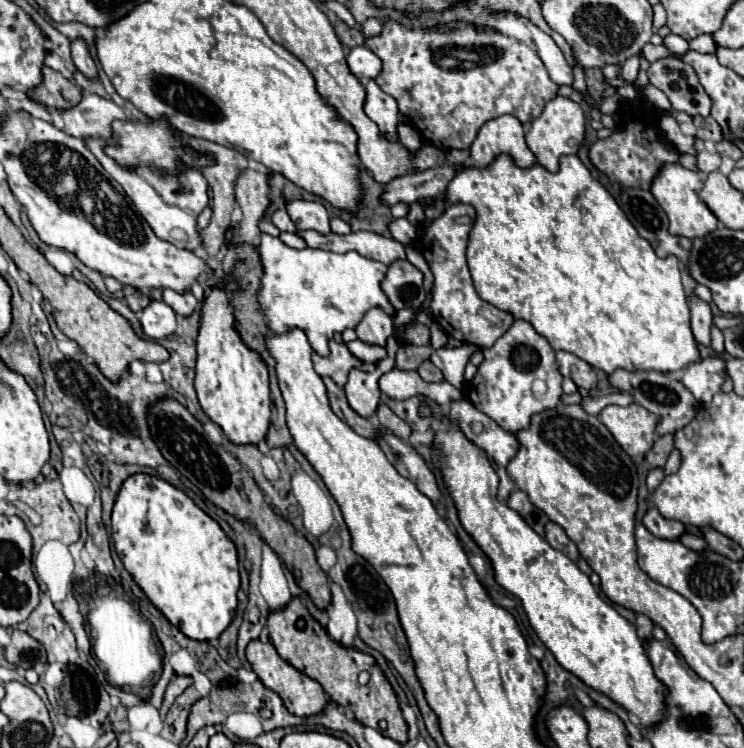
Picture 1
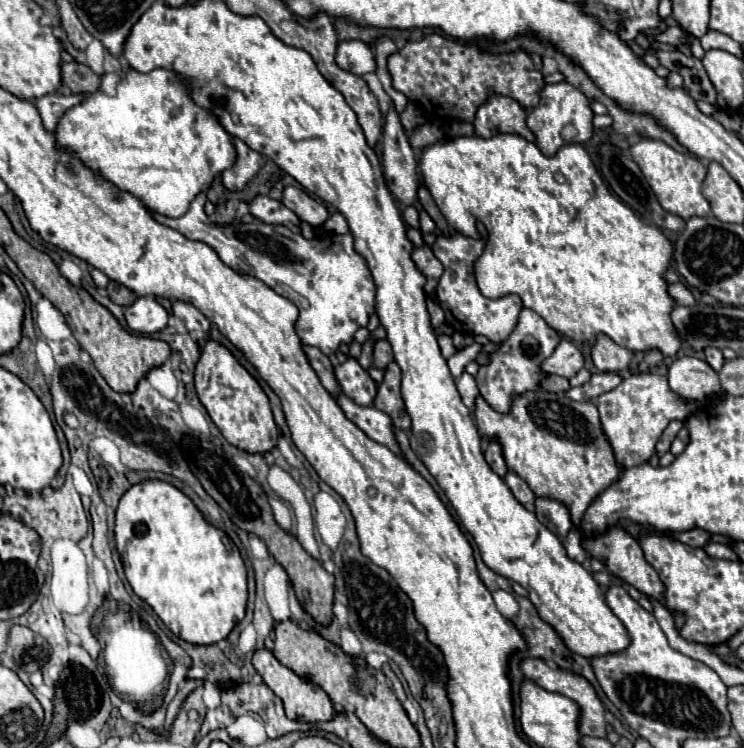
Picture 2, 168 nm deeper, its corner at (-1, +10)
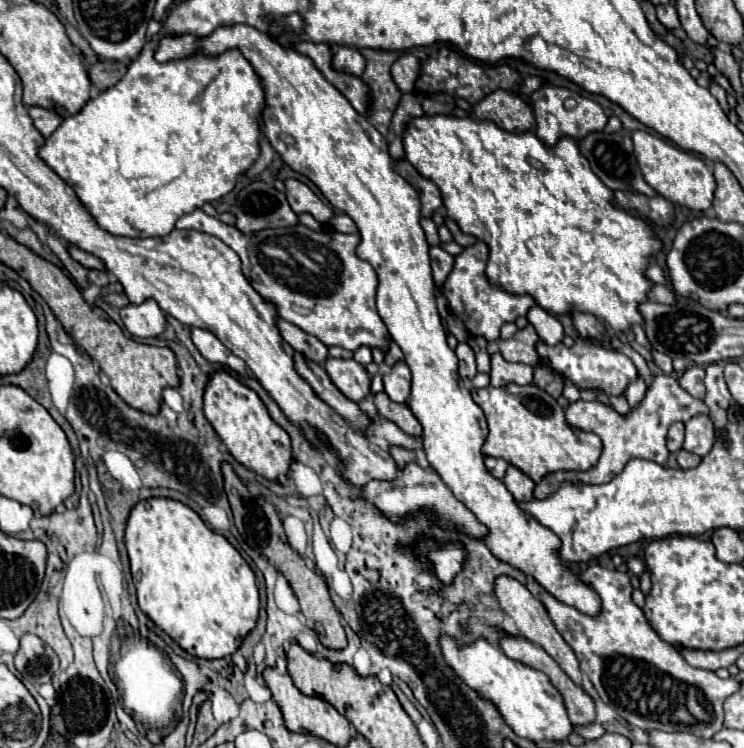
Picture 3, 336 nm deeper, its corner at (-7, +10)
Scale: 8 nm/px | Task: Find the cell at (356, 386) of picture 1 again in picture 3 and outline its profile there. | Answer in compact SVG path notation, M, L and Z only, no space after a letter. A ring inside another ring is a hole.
M328 358L324 362L324 368L346 398L354 402L362 402L370 396L370 374L356 360Z

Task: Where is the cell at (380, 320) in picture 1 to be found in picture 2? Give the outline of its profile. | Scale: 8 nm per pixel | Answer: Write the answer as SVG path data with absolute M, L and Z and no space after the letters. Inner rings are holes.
M378 340L376 346L374 346L374 366L380 368L380 370L386 370L390 362L394 362L390 342L388 340Z

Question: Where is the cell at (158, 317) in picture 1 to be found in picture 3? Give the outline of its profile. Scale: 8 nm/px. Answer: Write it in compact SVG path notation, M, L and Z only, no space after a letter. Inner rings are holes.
M146 300L142 304L130 304L122 308L120 318L126 330L138 338L160 336L166 328L166 316L154 300Z

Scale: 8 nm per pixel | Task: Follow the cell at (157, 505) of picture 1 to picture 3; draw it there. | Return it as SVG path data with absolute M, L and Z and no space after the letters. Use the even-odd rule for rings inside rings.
M158 496L140 500L132 508L124 540L130 556L132 578L138 590L138 606L142 612L192 656L232 656L242 644L242 638L256 626L260 610L256 576L238 550L222 534L210 530L190 506Z

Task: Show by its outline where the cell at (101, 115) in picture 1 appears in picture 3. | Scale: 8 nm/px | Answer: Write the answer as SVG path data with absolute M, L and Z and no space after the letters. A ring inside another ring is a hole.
M28 106L26 108L30 112L30 116L34 118L34 126L48 138L64 120L56 110L52 108L40 108L40 106Z

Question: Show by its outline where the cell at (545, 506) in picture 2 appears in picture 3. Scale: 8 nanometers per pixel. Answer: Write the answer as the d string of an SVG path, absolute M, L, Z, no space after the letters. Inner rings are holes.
M658 372L656 376L652 376L652 384L646 390L646 396L642 398L642 402L634 408L630 408L630 412L626 416L618 414L614 410L614 406L592 400L592 402L572 402L566 408L566 420L572 426L578 426L582 430L590 430L594 434L598 434L602 438L604 450L602 456L598 460L598 464L594 468L590 468L588 472L554 472L550 476L546 476L540 484L536 484L534 490L534 498L542 500L542 498L550 498L552 494L558 492L558 488L568 482L574 486L598 486L598 484L606 484L610 482L614 476L618 476L626 462L630 462L632 458L642 458L642 460L652 460L658 464L666 464L670 452L666 448L666 432L668 426L672 422L684 422L690 420L698 414L710 414L708 406L704 400L692 398L690 394L686 394L686 390L682 390L682 386L678 384L678 378L670 376L670 374L662 374Z

